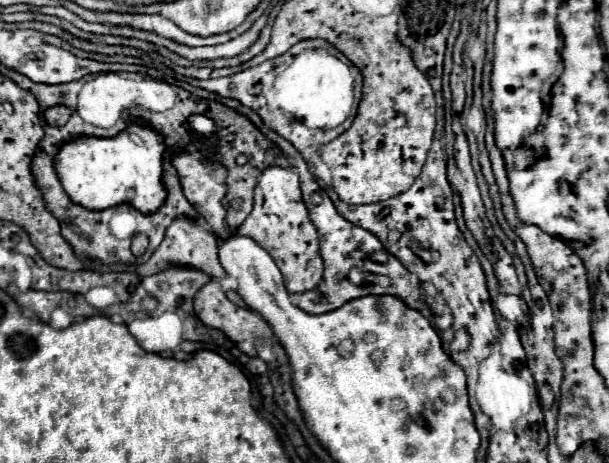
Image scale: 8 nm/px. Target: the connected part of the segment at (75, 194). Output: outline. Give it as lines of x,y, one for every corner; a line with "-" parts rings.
132,120
132,124
114,138
96,138
86,134
70,138
54,156
54,166
62,188
78,206
84,206
86,210
106,210
128,204
148,216
156,214
168,198
168,190
162,180
166,150
168,146
162,132
154,130
150,124

